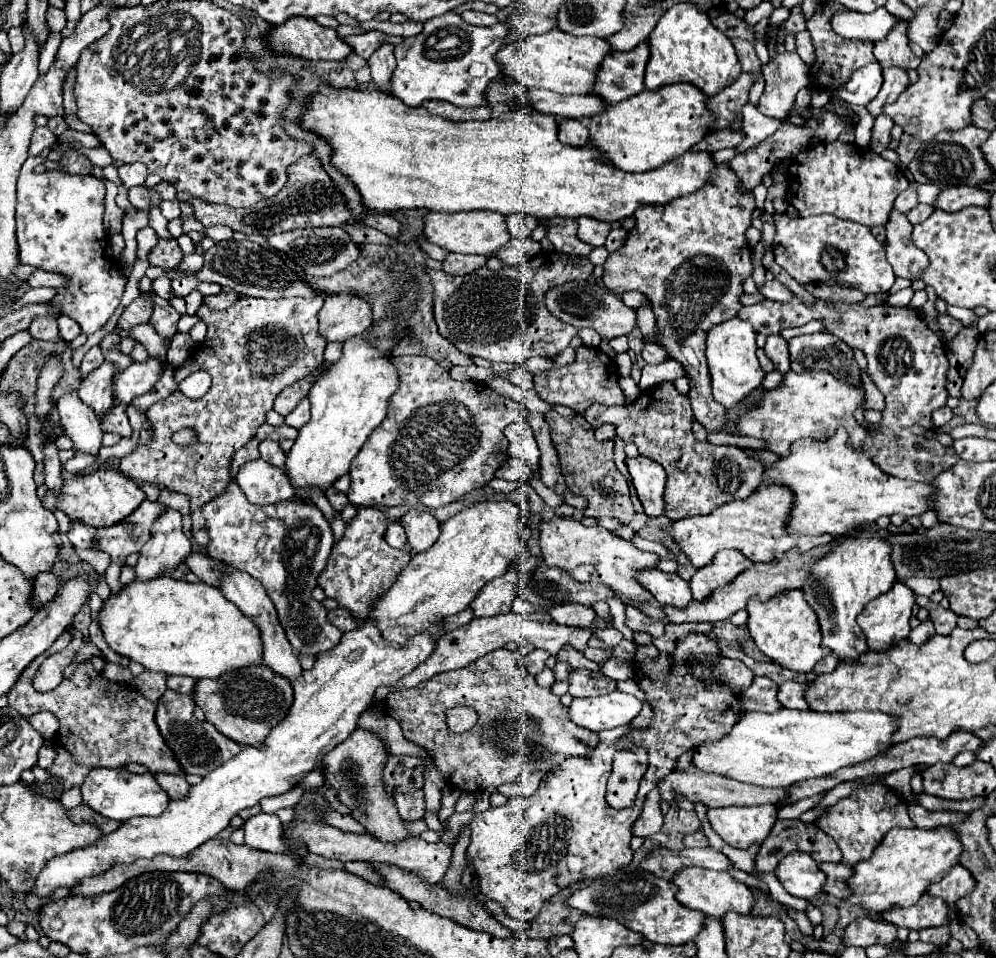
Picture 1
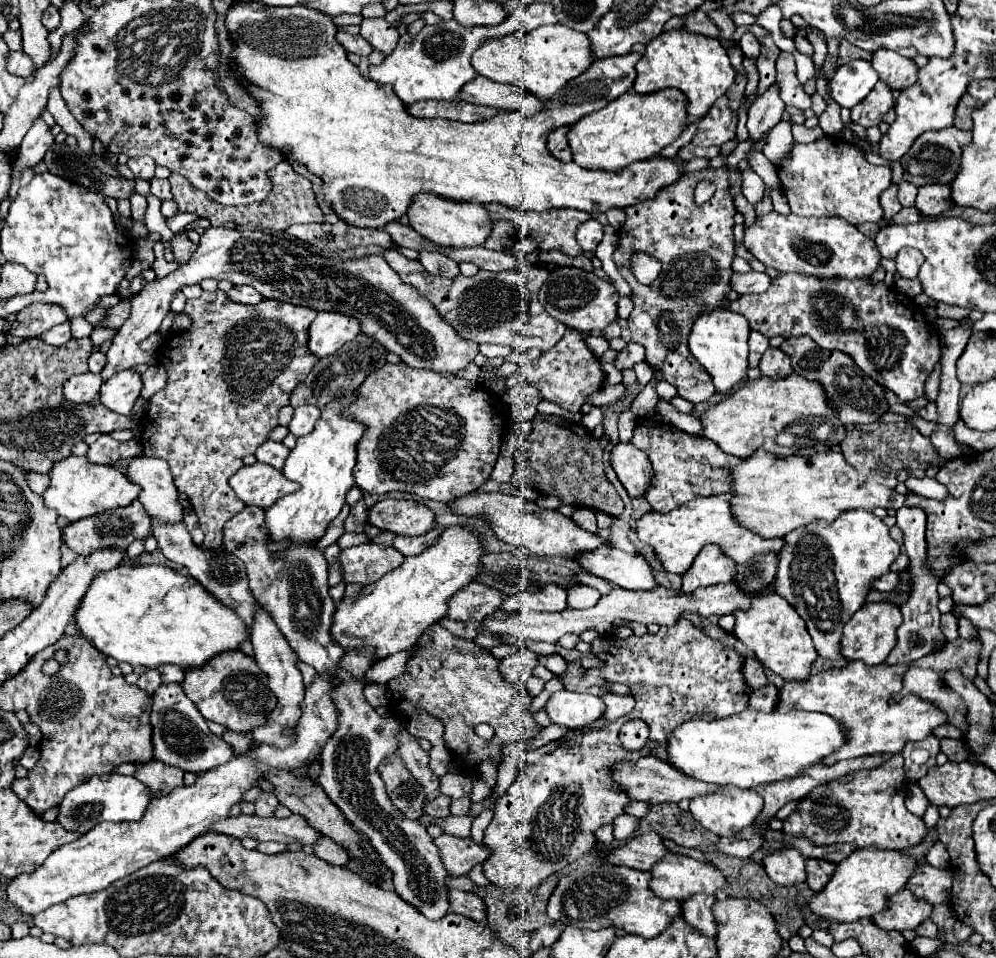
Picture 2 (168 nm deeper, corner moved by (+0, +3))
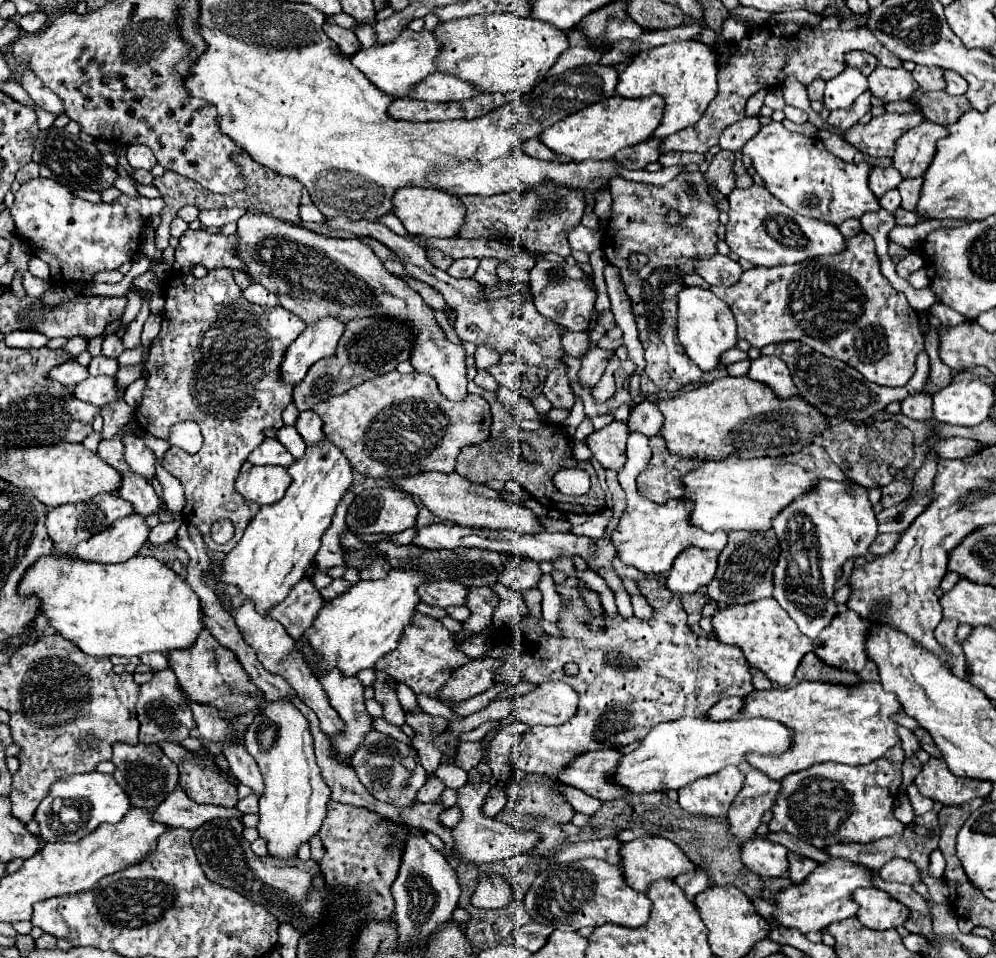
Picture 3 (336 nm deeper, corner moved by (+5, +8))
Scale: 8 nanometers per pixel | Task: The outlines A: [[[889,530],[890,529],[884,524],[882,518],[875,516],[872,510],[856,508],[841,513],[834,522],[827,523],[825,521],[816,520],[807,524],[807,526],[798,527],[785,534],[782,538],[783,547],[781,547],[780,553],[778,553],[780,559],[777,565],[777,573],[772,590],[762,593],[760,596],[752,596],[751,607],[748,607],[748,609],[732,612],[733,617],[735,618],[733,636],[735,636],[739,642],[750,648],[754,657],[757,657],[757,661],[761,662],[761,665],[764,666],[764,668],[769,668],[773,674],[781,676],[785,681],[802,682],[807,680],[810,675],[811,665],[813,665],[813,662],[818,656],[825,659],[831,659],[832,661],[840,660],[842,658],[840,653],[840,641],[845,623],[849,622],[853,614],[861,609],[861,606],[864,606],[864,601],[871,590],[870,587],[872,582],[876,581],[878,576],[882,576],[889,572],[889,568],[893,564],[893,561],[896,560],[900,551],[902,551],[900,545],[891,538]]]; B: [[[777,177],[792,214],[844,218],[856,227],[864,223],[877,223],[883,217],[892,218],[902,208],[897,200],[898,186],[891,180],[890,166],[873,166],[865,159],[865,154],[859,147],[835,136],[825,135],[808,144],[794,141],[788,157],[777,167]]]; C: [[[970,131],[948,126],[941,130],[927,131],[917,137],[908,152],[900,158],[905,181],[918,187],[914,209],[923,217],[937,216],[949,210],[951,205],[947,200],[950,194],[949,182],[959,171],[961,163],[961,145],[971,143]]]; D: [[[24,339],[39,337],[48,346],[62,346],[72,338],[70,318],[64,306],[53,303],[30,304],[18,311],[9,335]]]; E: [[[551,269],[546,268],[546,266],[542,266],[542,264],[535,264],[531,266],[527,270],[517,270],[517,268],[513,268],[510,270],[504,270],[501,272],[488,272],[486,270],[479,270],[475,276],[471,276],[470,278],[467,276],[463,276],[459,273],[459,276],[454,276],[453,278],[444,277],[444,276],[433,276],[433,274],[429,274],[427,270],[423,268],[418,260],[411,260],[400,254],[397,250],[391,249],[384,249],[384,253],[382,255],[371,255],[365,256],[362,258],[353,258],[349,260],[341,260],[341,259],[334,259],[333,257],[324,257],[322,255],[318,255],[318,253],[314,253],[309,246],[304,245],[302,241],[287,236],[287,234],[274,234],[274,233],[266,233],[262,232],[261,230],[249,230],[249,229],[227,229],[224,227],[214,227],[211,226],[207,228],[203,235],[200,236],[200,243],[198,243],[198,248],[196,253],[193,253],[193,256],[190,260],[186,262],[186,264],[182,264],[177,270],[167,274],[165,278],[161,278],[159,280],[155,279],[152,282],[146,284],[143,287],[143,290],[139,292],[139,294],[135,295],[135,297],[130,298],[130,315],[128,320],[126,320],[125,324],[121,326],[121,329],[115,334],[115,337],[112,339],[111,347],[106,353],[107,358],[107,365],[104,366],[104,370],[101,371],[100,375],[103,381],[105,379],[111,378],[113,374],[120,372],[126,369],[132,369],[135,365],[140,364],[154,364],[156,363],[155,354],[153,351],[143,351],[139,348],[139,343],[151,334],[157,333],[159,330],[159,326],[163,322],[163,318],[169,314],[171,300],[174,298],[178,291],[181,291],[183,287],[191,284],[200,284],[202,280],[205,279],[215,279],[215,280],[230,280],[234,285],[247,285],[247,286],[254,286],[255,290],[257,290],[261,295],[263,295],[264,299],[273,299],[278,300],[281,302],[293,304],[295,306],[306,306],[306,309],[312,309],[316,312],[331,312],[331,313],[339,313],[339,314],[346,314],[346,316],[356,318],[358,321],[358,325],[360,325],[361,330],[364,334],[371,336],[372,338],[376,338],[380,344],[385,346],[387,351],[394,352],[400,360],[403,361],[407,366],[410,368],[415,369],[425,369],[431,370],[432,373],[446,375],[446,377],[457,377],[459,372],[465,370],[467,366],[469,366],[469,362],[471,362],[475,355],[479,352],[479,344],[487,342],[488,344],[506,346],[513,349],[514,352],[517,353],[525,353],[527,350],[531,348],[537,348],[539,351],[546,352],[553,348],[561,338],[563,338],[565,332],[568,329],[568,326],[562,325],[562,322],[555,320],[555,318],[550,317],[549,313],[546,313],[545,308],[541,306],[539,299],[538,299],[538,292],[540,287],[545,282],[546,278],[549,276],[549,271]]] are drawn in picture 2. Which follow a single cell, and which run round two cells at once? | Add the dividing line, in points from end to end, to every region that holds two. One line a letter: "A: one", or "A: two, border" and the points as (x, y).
A: two, border (772, 590), (778, 593), (804, 621), (805, 628), (818, 655)
B: two, border (891, 182), (878, 196), (879, 205), (883, 210), (884, 216)
C: two, border (947, 185), (926, 183), (918, 187)
D: two, border (69, 321), (53, 325), (37, 336)
E: two, border (382, 254), (398, 276), (420, 291), (459, 335), (472, 339), (478, 345)

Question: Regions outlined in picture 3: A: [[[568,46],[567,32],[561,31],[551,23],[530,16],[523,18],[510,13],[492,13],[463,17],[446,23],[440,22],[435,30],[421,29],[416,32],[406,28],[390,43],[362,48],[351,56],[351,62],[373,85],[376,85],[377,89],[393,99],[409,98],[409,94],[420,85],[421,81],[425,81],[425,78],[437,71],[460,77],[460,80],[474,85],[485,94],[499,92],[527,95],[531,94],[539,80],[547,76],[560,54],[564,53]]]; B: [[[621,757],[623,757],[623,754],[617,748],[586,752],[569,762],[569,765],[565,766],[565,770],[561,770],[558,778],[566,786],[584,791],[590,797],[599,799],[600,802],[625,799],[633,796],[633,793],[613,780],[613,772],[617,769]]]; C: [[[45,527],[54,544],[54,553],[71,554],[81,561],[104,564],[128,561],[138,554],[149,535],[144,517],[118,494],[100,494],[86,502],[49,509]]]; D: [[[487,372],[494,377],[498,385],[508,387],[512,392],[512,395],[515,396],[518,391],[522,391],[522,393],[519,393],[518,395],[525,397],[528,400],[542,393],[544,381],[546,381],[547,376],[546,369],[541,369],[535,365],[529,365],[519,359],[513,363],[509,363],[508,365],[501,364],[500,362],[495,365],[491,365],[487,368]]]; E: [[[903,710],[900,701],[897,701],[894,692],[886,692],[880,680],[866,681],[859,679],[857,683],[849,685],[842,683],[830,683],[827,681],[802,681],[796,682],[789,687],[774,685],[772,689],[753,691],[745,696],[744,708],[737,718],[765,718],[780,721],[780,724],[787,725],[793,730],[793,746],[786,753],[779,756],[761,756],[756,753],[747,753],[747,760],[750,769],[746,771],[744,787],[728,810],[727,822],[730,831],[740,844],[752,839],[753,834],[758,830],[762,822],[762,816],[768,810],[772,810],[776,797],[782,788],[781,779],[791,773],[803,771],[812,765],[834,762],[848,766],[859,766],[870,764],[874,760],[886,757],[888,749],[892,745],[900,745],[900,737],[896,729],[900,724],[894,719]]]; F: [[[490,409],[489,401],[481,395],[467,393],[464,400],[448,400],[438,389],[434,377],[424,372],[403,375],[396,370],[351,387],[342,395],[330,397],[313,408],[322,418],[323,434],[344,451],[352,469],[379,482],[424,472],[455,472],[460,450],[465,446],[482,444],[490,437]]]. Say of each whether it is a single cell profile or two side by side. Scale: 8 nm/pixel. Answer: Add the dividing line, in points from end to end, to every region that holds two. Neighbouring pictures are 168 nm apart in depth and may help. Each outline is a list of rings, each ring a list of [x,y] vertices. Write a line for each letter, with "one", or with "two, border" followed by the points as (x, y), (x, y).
A: two, border (435, 30), (434, 34), (441, 45), (436, 60), (436, 68), (438, 70)
B: one
C: two, border (135, 513), (117, 519), (101, 532), (97, 532), (82, 540), (74, 547), (72, 553)
D: one
E: two, border (750, 768), (758, 768), (770, 778), (780, 780)
F: one

